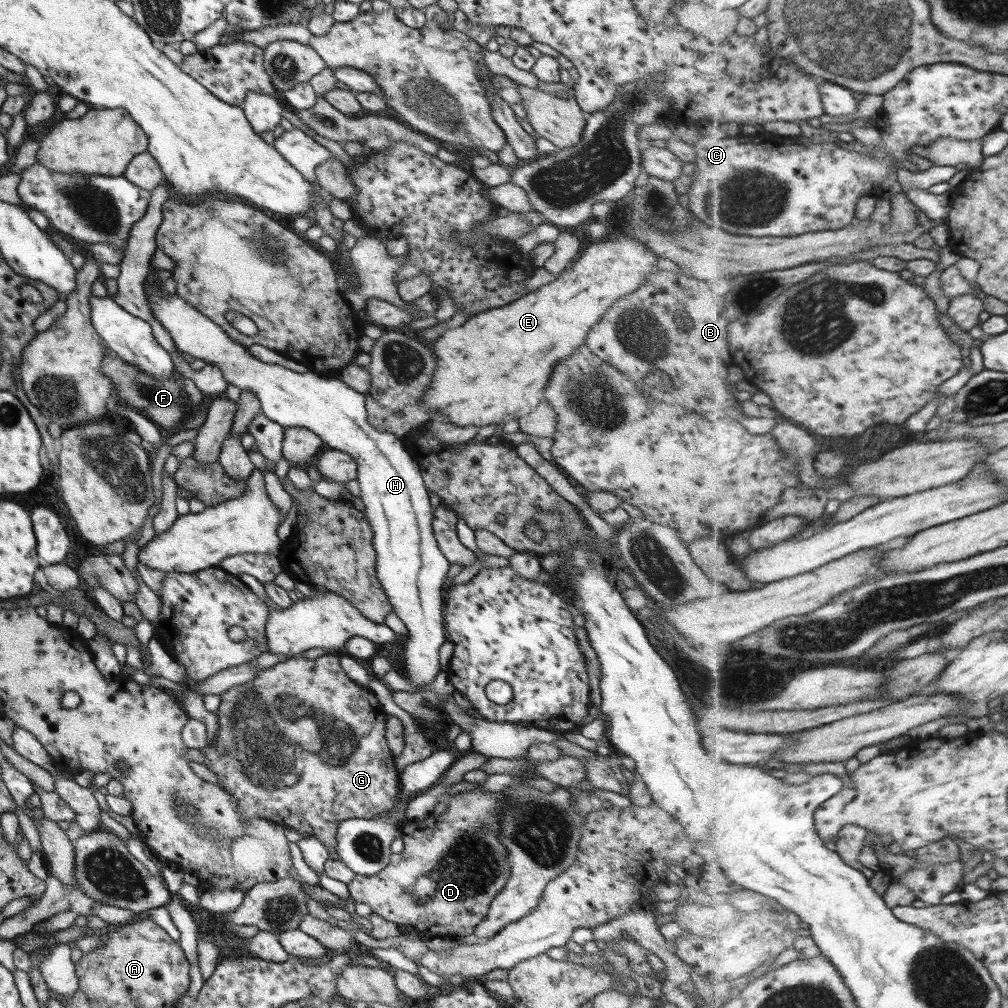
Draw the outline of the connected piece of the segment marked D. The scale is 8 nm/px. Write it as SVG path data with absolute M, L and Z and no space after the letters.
M480 789L456 794L447 801L448 810L444 814L438 815L432 813L424 819L418 819L413 822L407 820L402 824L400 826L400 831L402 832L400 837L405 844L403 852L400 855L392 854L390 862L374 876L356 875L355 879L352 880L350 884L347 884L347 888L350 892L350 898L353 898L352 900L368 904L373 913L400 926L414 926L416 930L420 930L420 934L430 932L430 934L444 934L444 936L448 936L448 934L458 934L458 937L466 937L473 934L475 928L485 920L492 899L503 890L504 885L509 879L510 867L507 863L507 850L499 839L501 812L508 807L508 805L506 805L506 795L502 792L484 794Z

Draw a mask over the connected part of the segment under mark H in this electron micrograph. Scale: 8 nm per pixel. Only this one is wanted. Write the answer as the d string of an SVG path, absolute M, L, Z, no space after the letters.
M151 270L146 282L145 282L145 294L147 295L147 301L149 302L150 309L152 310L155 320L158 321L167 331L168 334L171 334L172 340L174 341L175 346L180 354L189 354L194 358L199 358L206 362L206 364L215 364L222 371L222 376L224 380L237 386L241 391L249 390L250 392L255 392L258 397L258 400L261 404L261 412L264 413L264 416L267 416L270 420L277 422L280 426L283 427L302 427L308 428L310 431L314 431L325 444L328 444L330 449L338 450L340 452L346 452L346 454L352 458L352 460L357 462L357 477L355 478L359 482L360 486L360 496L362 502L365 506L365 517L368 519L368 522L371 524L373 536L373 545L376 551L376 578L379 580L379 583L382 585L386 596L388 597L388 602L392 605L393 611L396 613L396 616L404 622L406 628L408 629L408 640L404 644L404 672L408 676L408 680L412 686L415 686L420 691L425 690L425 688L436 679L436 675L440 673L440 658L438 658L440 653L440 647L447 640L444 637L444 612L442 611L442 595L445 593L445 589L448 580L447 574L451 567L451 562L445 557L445 554L440 550L438 546L435 534L433 533L433 511L432 511L432 502L430 502L430 496L428 495L428 489L423 481L423 476L420 474L419 466L417 462L410 457L407 448L404 446L403 441L398 438L395 434L379 431L375 429L367 419L367 410L365 407L366 395L365 393L356 392L353 388L350 388L347 384L344 384L340 379L334 378L332 375L324 375L320 373L314 373L313 371L308 371L307 373L299 373L298 371L290 370L289 368L277 365L262 362L257 358L254 358L249 352L247 347L242 346L240 343L237 343L235 340L232 340L228 333L220 327L218 324L212 323L212 320L202 316L198 313L192 306L188 306L189 302L186 302L184 299L181 299L176 293L168 296L167 298L162 296L161 286L158 283L152 281L152 273L154 270Z

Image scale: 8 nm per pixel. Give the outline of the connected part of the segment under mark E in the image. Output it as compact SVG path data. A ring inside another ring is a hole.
M618 235L614 236L614 240L608 238L594 242L554 281L537 288L538 292L530 291L500 308L488 308L473 314L465 324L448 329L434 341L433 353L438 358L438 370L434 374L432 388L424 396L428 410L436 412L440 406L440 410L448 416L448 422L452 418L458 426L478 427L487 424L502 427L509 420L532 412L545 398L544 388L556 362L570 358L578 346L584 344L590 328L604 316L615 300L642 288L649 276L658 271L658 258L656 253L650 252L644 244L630 236Z

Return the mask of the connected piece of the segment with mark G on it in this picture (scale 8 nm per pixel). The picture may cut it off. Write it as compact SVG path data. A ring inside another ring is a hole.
M329 653L312 660L306 659L301 655L287 658L286 661L281 661L271 668L260 670L258 677L252 683L234 686L234 688L224 692L220 695L220 699L219 709L216 712L218 718L218 735L214 739L215 742L210 742L208 746L202 748L207 758L203 764L218 775L222 781L222 784L218 786L236 798L237 811L245 819L254 817L265 818L266 820L299 831L304 835L304 839L308 837L317 838L330 852L329 859L339 860L335 853L339 822L348 820L349 818L365 818L366 820L370 820L383 815L393 808L398 794L397 789L400 777L393 752L389 749L385 738L385 724L388 713L382 708L372 691L367 687L354 683L354 681L348 678L342 666L340 666L337 653ZM298 720L312 720L312 724L316 724L316 732L318 732L318 727L320 727L320 748L316 748L316 752L309 752L302 749L299 745L290 745L288 743L294 742L292 740L292 724L296 724Z

